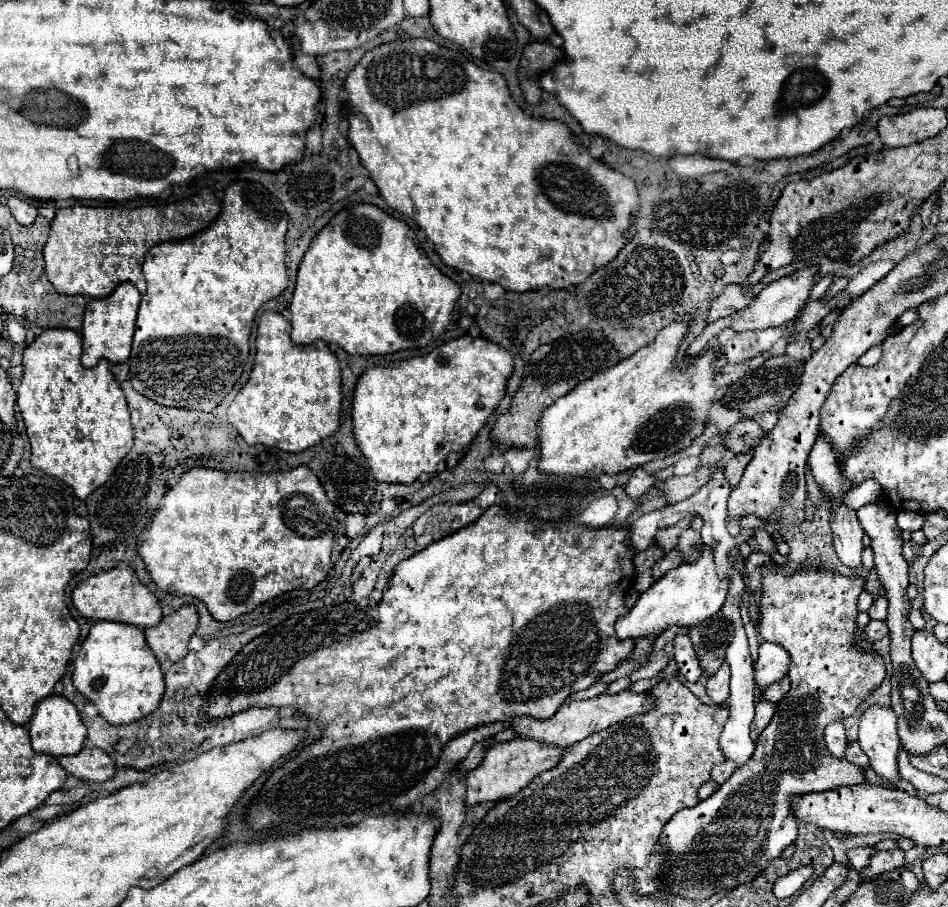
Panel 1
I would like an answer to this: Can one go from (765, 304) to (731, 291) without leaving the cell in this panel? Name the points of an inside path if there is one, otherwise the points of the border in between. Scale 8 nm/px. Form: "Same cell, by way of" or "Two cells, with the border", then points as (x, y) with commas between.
Two cells, with the border (708, 323), (717, 321), (719, 318), (726, 318), (735, 312), (748, 308), (750, 305), (753, 305), (756, 296)

